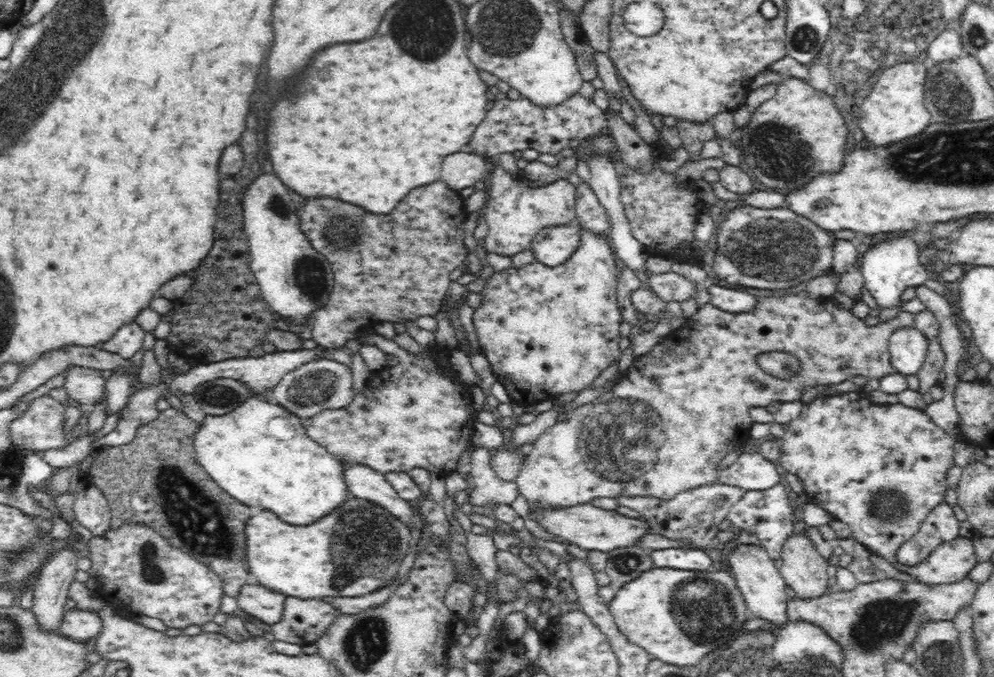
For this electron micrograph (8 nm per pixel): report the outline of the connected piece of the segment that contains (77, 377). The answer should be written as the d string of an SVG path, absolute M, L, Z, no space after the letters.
M70 366L66 370L65 384L64 388L68 391L70 398L77 400L81 406L88 407L100 400L106 400L106 384L107 374L101 370L96 370L93 368L86 368L82 366Z

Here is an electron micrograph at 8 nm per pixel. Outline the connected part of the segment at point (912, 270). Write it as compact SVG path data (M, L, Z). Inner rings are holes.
M905 236L884 241L868 249L863 255L860 268L868 292L881 309L899 308L904 303L901 298L904 290L909 286L924 285L924 282L930 278L929 270L928 266L918 261L918 246L912 238Z

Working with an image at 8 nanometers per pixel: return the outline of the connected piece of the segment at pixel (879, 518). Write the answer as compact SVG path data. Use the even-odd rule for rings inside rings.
M852 390L844 394L834 394L830 396L819 396L814 402L806 404L802 407L800 414L796 420L787 422L785 424L784 436L779 440L781 446L780 464L792 474L796 474L800 480L802 480L805 492L812 494L812 502L821 506L826 512L830 513L834 519L838 519L848 525L849 533L852 538L856 539L856 542L861 542L869 551L876 555L882 556L884 562L891 562L892 566L896 569L913 574L917 580L927 585L941 585L957 583L961 580L968 578L970 570L974 568L977 562L973 547L973 542L967 537L952 538L951 541L940 542L938 546L922 562L914 564L912 566L902 564L896 558L897 550L903 546L906 541L909 541L921 527L921 524L925 521L925 518L930 513L932 508L936 508L938 504L944 501L946 496L947 485L946 474L952 466L954 466L954 444L956 437L948 434L942 430L925 411L918 410L916 407L904 406L900 403L879 405L872 403L868 394L864 394L861 391Z

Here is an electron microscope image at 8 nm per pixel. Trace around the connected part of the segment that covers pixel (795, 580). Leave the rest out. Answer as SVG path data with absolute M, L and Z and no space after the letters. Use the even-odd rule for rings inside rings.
M806 533L788 536L782 554L775 563L785 583L796 592L797 598L810 600L826 594L828 560L816 551Z

